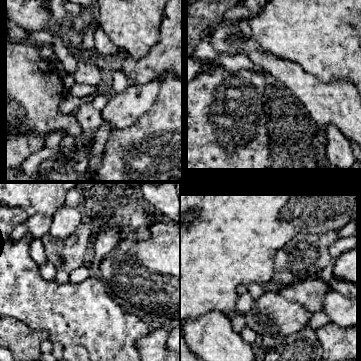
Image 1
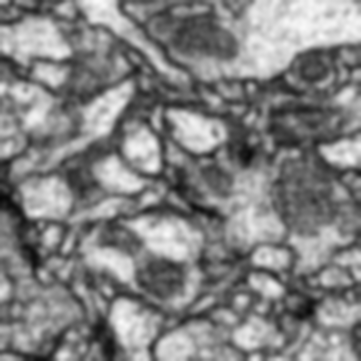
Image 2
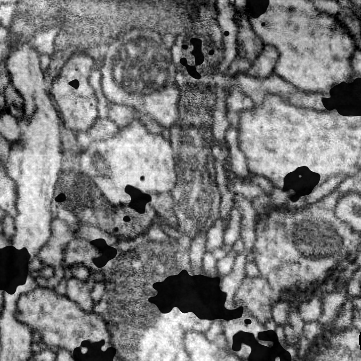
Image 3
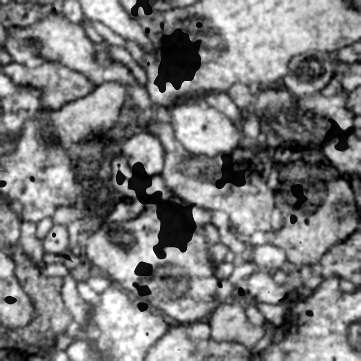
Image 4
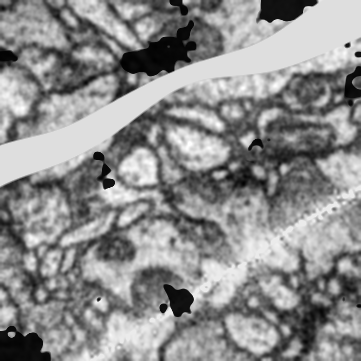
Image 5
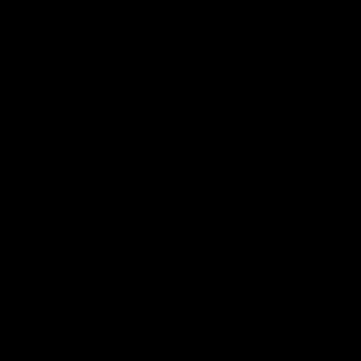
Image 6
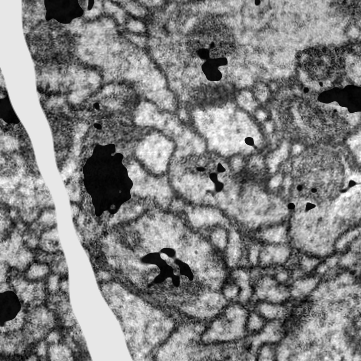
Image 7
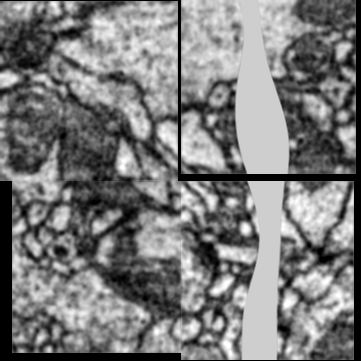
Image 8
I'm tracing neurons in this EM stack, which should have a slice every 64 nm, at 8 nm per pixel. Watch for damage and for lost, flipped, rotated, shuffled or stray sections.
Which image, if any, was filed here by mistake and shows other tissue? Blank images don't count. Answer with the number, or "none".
3

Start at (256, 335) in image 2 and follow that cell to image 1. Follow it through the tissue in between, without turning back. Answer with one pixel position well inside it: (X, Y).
(12, 153)

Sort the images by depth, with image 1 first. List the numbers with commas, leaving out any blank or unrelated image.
1, 8, 7, 4, 5, 2

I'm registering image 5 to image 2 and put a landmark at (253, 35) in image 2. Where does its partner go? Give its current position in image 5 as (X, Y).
(241, 29)

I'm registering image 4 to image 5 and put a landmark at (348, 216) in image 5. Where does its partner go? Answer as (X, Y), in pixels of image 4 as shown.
(338, 215)

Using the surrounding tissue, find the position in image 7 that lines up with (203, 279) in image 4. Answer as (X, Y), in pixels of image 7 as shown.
(206, 278)

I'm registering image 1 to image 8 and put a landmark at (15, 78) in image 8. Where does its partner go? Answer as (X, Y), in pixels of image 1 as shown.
(219, 64)

